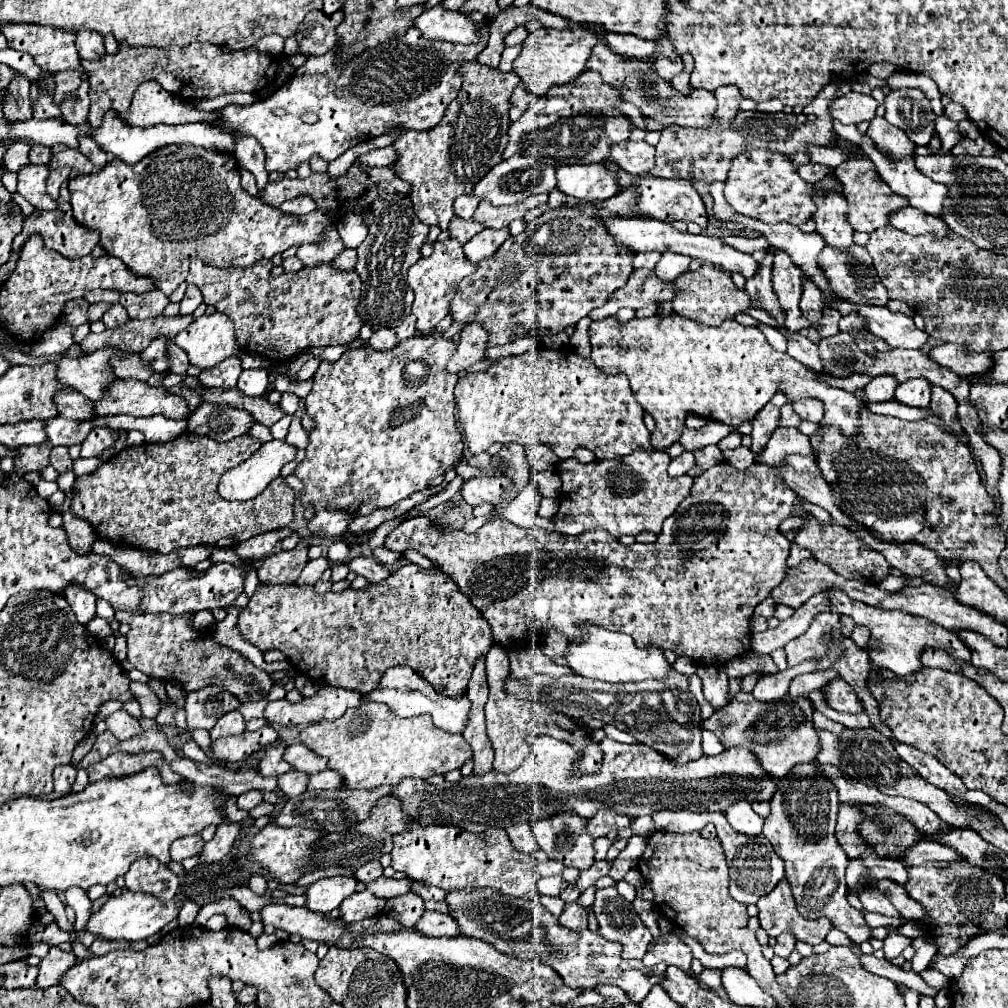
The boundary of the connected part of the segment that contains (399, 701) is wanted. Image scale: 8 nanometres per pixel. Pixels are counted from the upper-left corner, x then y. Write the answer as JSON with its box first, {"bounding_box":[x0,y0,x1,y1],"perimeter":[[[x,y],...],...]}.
{"bounding_box":[365,665,471,733],"perimeter":[[[405,665],[387,669],[385,675],[383,675],[383,679],[381,679],[381,687],[375,689],[373,693],[365,695],[365,701],[385,703],[399,717],[431,715],[433,725],[439,727],[439,729],[445,729],[449,733],[461,733],[465,729],[467,715],[469,715],[469,709],[471,709],[471,701],[467,697],[451,699],[451,697],[443,697],[443,695],[435,693],[433,687],[419,673],[415,673],[411,667],[405,667]]]}

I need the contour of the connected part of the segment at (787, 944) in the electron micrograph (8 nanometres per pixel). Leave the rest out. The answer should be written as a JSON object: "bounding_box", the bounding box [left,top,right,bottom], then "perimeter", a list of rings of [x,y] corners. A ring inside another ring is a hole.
{"bounding_box":[775,933,795,959],"perimeter":[[[781,933],[777,937],[777,943],[775,943],[775,955],[777,957],[783,957],[783,959],[789,959],[789,955],[793,953],[795,949],[795,935],[793,933]]]}

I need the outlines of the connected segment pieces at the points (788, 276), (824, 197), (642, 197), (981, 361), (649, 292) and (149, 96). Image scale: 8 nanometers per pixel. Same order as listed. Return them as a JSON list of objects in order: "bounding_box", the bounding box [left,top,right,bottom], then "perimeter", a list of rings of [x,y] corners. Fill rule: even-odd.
[{"bounding_box":[773,251,809,329],"perimeter":[[[775,251],[773,259],[773,289],[785,311],[787,329],[809,327],[809,321],[799,311],[799,299],[803,293],[803,273],[783,251]]]},{"bounding_box":[813,193,853,251],"perimeter":[[[813,193],[813,201],[817,205],[817,211],[813,213],[813,221],[817,225],[815,233],[823,235],[825,243],[831,247],[837,247],[839,251],[851,249],[853,233],[849,221],[847,221],[847,201],[841,193]]]},{"bounding_box":[621,173,707,229],"perimeter":[[[621,173],[621,191],[625,189],[635,189],[637,191],[637,209],[643,217],[653,217],[661,221],[695,221],[701,229],[707,227],[707,213],[701,195],[695,191],[691,181],[687,179],[661,179],[653,175],[639,175],[631,177],[631,173]]]},{"bounding_box":[929,345,991,377],"perimeter":[[[937,345],[929,351],[929,357],[959,377],[983,375],[991,367],[991,353],[973,353],[963,345]]]},{"bounding_box":[589,269,679,321],"perimeter":[[[635,269],[635,273],[631,273],[627,285],[623,289],[617,289],[607,299],[605,307],[593,309],[593,313],[589,313],[589,317],[593,321],[597,321],[603,317],[615,315],[617,309],[621,309],[621,307],[641,309],[645,305],[661,305],[661,303],[673,301],[675,293],[679,293],[679,289],[675,289],[673,281],[661,281],[655,275],[655,271],[651,271],[651,269]]]},{"bounding_box":[123,81,217,127],"perimeter":[[[143,81],[131,101],[131,109],[123,115],[129,125],[151,127],[151,125],[177,125],[193,121],[213,121],[217,115],[191,109],[181,103],[181,97],[165,91],[157,81]]]}]

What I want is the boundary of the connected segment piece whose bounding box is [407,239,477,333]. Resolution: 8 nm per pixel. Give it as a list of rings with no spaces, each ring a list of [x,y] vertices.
[[[445,239],[445,241],[435,241],[433,243],[433,253],[429,257],[419,259],[411,269],[409,269],[409,277],[407,283],[415,293],[415,301],[411,307],[411,313],[417,317],[417,331],[419,333],[429,333],[433,331],[433,327],[447,317],[447,307],[451,297],[455,295],[455,287],[457,283],[467,277],[469,273],[473,273],[477,267],[473,263],[469,263],[463,255],[463,245],[455,239]]]

